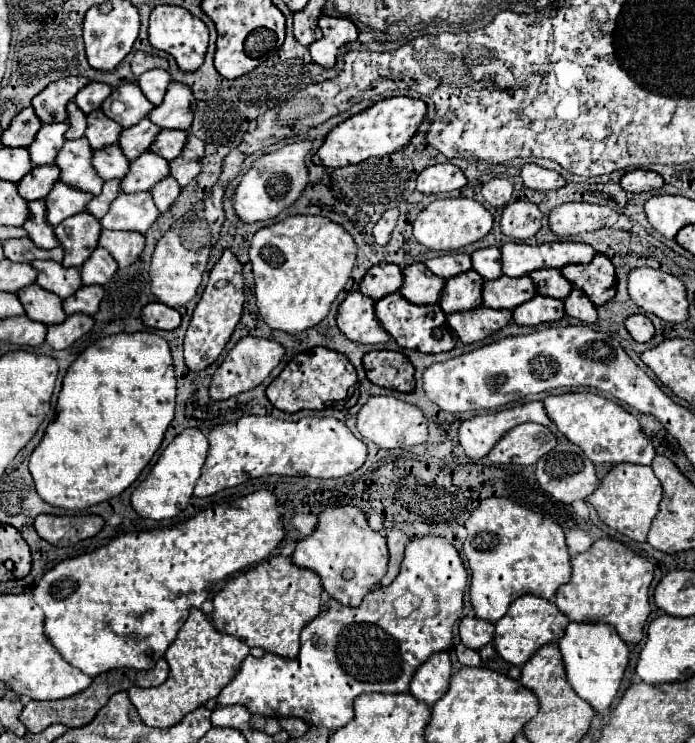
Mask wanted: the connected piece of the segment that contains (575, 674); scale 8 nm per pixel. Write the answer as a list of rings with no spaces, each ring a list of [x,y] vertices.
[[[572,621],[564,635],[558,639],[558,647],[564,659],[566,669],[566,681],[568,685],[580,695],[584,701],[588,701],[598,713],[604,713],[610,709],[624,669],[628,665],[628,645],[620,639],[618,631],[608,623],[576,623]]]

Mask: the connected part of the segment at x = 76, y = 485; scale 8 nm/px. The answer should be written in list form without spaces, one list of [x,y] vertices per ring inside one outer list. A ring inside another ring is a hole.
[[[118,333],[98,339],[70,365],[58,395],[56,419],[46,427],[44,439],[30,457],[30,473],[38,495],[56,507],[86,509],[120,495],[130,487],[158,451],[164,431],[174,419],[176,377],[166,339],[160,335]]]

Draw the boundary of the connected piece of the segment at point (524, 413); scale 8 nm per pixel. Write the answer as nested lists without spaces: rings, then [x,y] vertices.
[[[532,401],[526,405],[516,405],[510,409],[502,409],[498,413],[484,413],[484,415],[474,415],[472,419],[464,421],[460,425],[460,445],[464,447],[464,453],[470,459],[480,459],[484,455],[490,453],[490,449],[496,445],[496,441],[510,431],[512,427],[526,423],[526,421],[534,421],[540,425],[546,425],[552,429],[552,433],[556,433],[558,437],[562,437],[552,421],[546,417],[546,411],[542,407],[540,401]]]

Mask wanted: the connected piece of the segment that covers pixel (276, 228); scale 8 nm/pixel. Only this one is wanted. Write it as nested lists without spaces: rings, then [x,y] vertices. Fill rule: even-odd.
[[[294,215],[262,227],[250,243],[256,305],[270,329],[300,333],[326,319],[330,305],[344,289],[356,263],[356,243],[350,233],[326,217]]]

